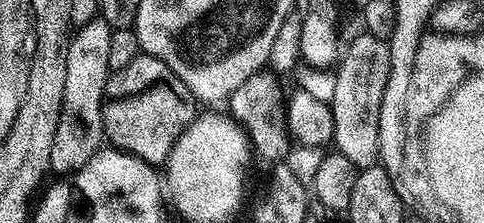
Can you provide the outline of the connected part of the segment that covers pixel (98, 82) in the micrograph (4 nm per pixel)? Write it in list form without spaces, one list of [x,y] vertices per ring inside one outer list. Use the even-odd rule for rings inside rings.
[[[103,17],[79,26],[71,34],[66,51],[66,88],[53,143],[53,154],[84,153],[91,156],[104,139],[102,119],[104,88],[110,76],[110,35],[112,30]]]

